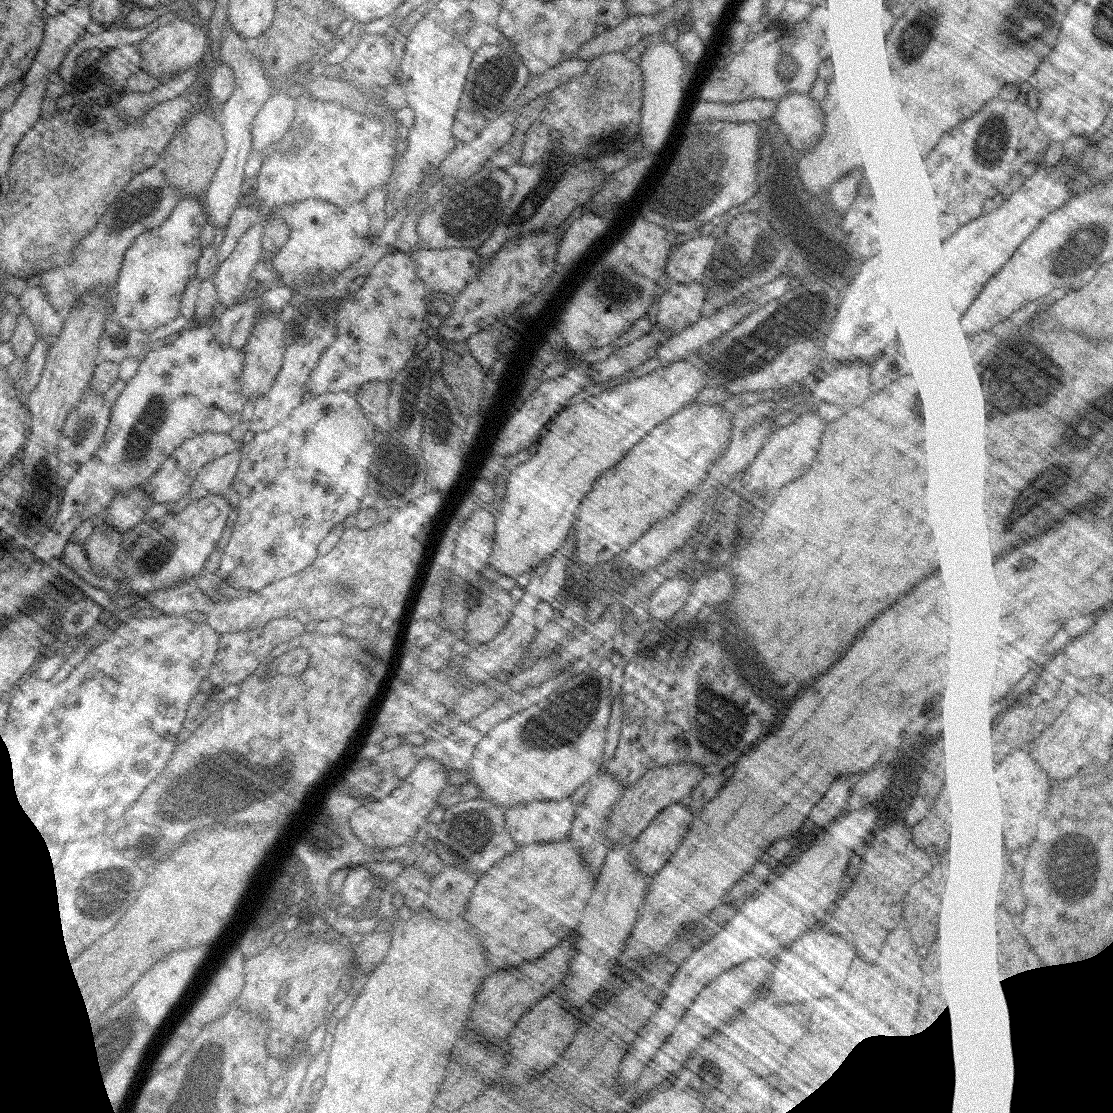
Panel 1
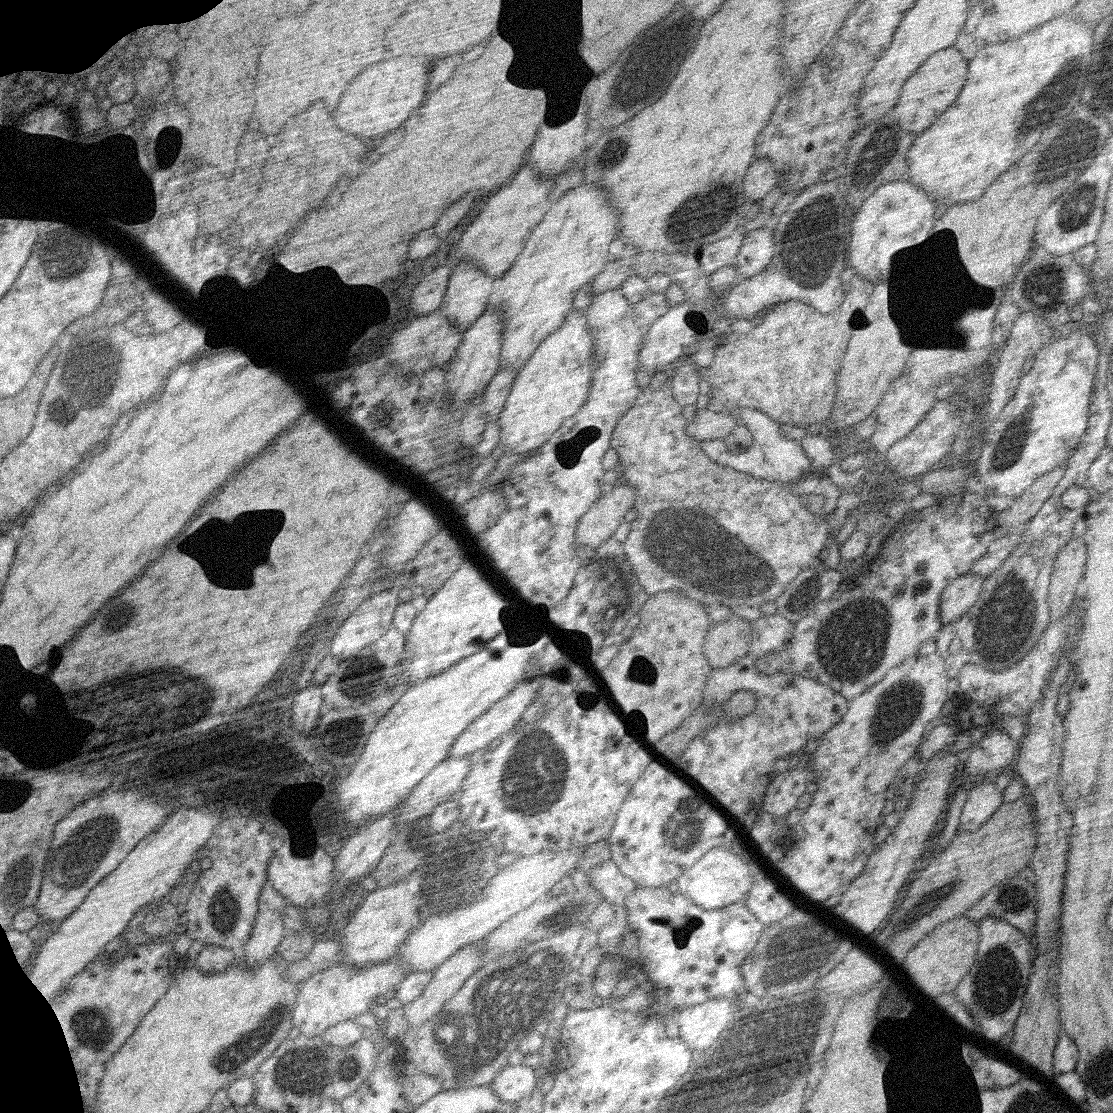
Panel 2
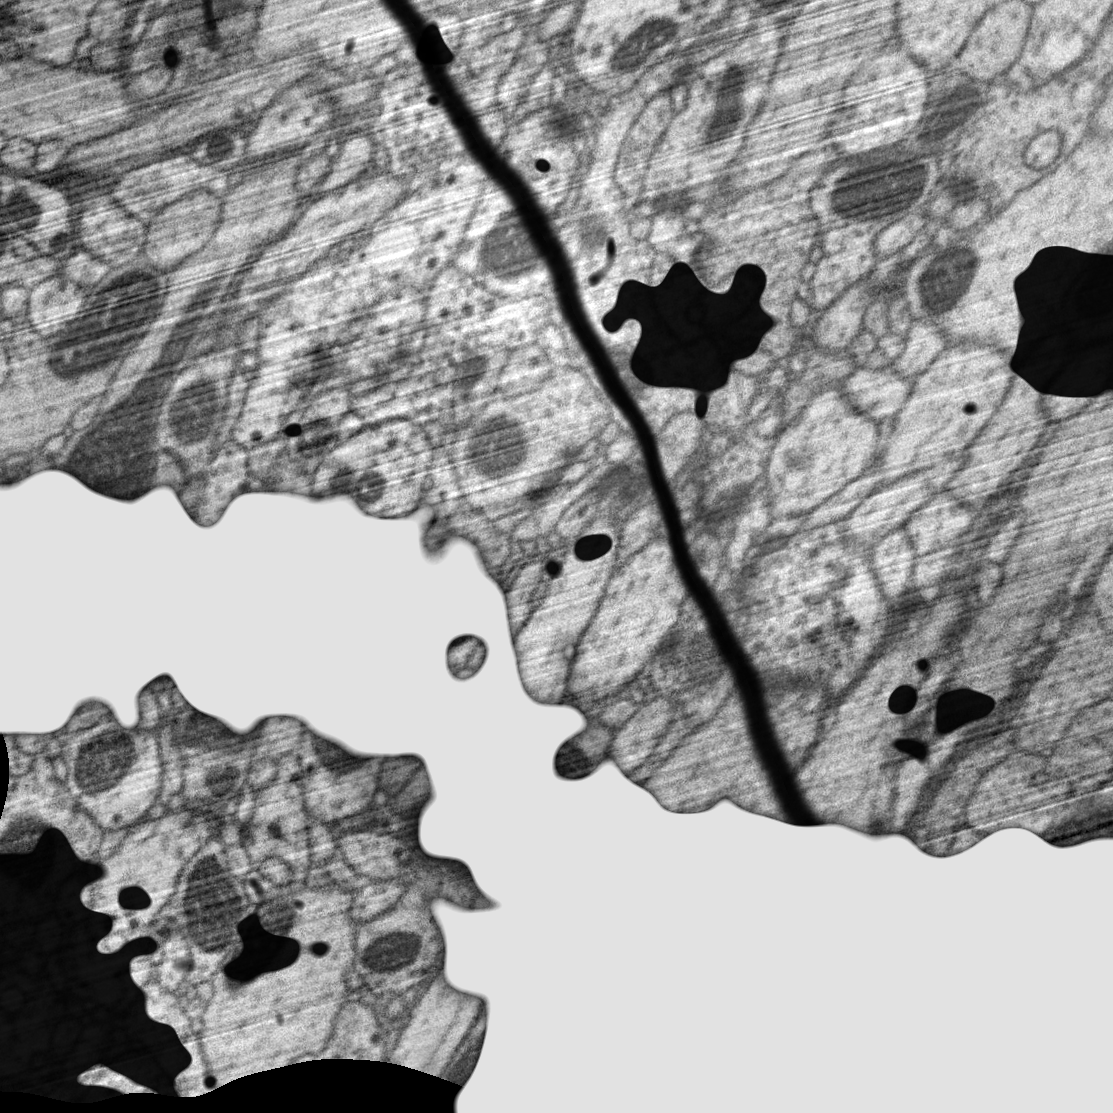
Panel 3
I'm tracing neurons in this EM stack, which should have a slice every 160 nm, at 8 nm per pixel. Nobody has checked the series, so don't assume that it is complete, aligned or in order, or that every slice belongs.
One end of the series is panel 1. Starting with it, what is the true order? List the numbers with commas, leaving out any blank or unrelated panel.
1, 3, 2

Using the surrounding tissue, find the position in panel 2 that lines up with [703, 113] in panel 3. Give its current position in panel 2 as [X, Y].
[946, 374]

